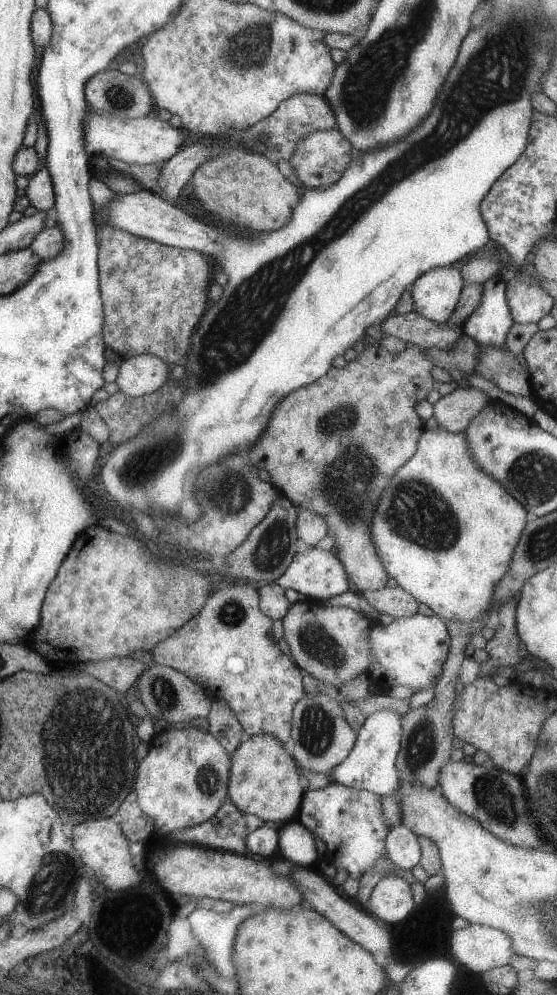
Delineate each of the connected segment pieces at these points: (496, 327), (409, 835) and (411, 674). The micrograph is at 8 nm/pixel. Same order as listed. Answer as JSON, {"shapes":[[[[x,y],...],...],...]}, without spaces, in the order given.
{"shapes":[[[[492,277],[483,285],[483,295],[480,306],[465,320],[464,334],[473,338],[480,347],[487,346],[506,347],[506,334],[513,325],[513,318],[505,295],[506,282],[501,277]]],[[[405,824],[390,828],[386,850],[388,859],[401,869],[411,870],[421,859],[419,837]]],[[[419,613],[410,618],[385,620],[374,623],[369,635],[373,661],[369,680],[383,693],[401,684],[415,692],[428,688],[442,674],[451,645],[447,624],[438,615],[423,616]]]]}

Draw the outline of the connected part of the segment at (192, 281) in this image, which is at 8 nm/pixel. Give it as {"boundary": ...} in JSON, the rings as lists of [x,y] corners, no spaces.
{"boundary":[[[108,225],[98,226],[97,237],[100,290],[106,314],[103,332],[106,346],[114,349],[122,358],[150,353],[171,367],[178,365],[188,352],[194,326],[200,322],[210,304],[208,291],[213,280],[211,262],[198,251],[163,245]]]}

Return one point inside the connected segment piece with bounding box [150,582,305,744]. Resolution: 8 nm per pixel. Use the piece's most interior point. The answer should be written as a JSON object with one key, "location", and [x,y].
{"location":[227,648]}

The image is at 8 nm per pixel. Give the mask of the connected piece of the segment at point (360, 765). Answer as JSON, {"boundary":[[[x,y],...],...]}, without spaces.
{"boundary":[[[382,710],[368,716],[357,733],[354,748],[349,755],[328,774],[330,781],[339,785],[372,791],[378,796],[396,792],[402,784],[396,761],[402,740],[401,716],[390,710]]]}

